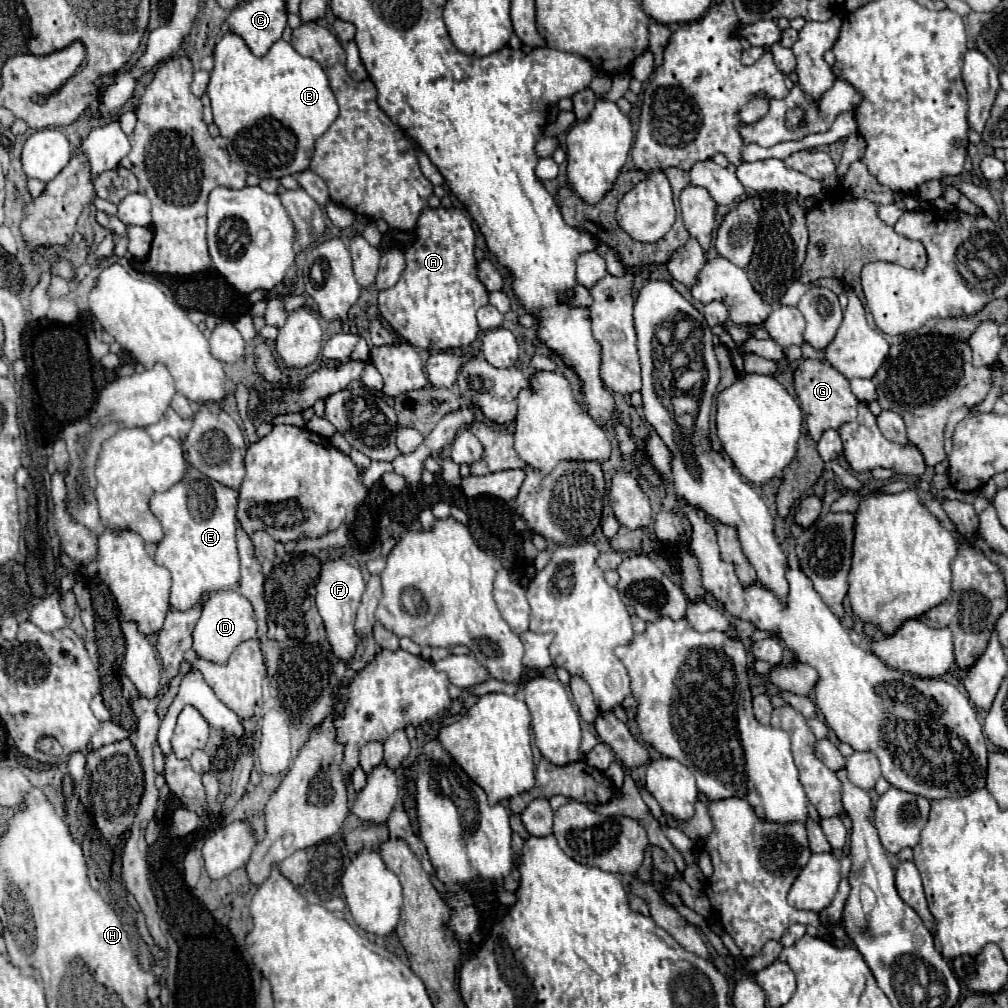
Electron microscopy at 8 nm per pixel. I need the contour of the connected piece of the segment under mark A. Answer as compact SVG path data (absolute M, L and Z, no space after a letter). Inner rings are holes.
M427 208L417 220L417 240L405 252L407 268L399 282L393 288L379 292L379 314L413 346L429 352L443 352L449 348L465 348L469 346L477 334L477 308L489 302L487 290L477 276L477 262L473 256L475 250L475 232L471 220L459 208Z

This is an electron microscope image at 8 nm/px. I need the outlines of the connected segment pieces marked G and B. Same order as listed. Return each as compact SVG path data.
M803 360L795 370L795 392L799 398L799 406L803 410L803 416L807 420L807 430L813 440L819 440L825 430L829 428L837 430L841 424L857 418L859 400L851 392L849 380L829 364L823 364L819 360Z
M227 32L215 46L215 68L211 72L207 94L211 98L213 120L219 134L229 140L229 156L233 162L241 164L247 174L257 178L283 178L289 174L299 174L309 168L313 158L315 140L329 128L339 116L339 106L329 80L313 58L305 58L293 50L285 40L277 40L267 56L257 58L251 54L241 36Z

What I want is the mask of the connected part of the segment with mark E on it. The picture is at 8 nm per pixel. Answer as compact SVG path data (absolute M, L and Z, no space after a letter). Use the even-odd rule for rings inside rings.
M189 468L185 480L171 490L155 494L151 512L163 524L165 538L157 544L155 562L165 566L173 576L169 604L175 610L191 610L203 594L231 590L239 584L239 554L235 544L237 492L213 484L195 468Z

